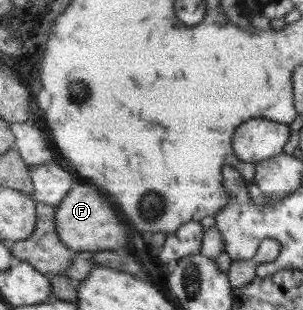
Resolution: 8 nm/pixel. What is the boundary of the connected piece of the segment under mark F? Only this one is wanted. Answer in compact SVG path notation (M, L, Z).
M74 184L55 207L55 226L64 245L77 253L112 251L128 243L128 231L112 209L112 202L92 187L78 187Z

